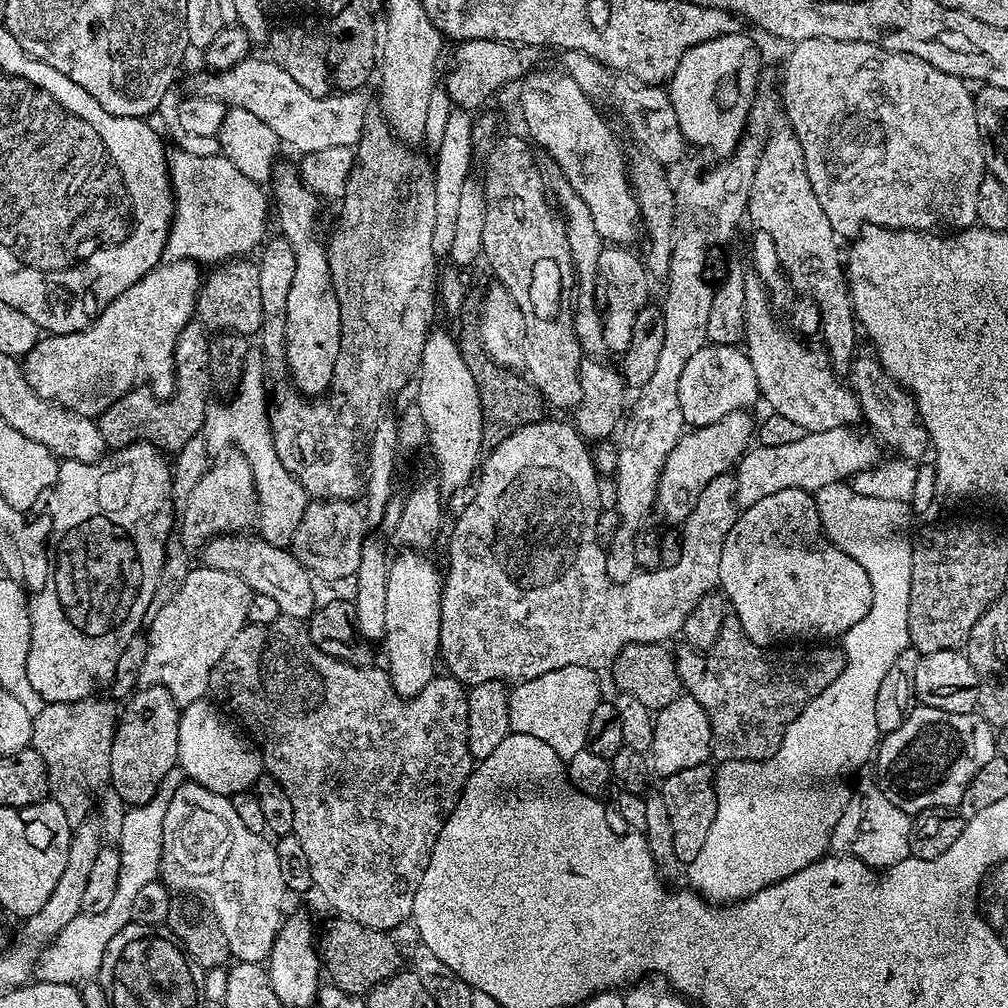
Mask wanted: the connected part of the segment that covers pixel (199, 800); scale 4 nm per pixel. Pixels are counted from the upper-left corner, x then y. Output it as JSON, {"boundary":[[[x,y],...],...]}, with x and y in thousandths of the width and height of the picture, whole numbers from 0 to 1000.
{"boundary":[[[189,776],[177,780],[169,796],[169,804],[165,804],[161,827],[163,834],[158,872],[166,877],[172,886],[189,887],[204,894],[216,911],[220,924],[224,926],[224,935],[228,935],[230,948],[235,953],[261,957],[270,944],[274,929],[278,926],[278,918],[284,912],[284,882],[280,875],[279,860],[276,859],[273,836],[259,826],[244,823],[244,818],[236,813],[236,807],[232,805],[227,791],[217,790],[204,784],[199,778]]]}

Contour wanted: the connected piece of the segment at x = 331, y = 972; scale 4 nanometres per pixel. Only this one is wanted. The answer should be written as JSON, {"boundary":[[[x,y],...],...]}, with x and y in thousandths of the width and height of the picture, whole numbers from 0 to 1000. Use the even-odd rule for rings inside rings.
{"boundary":[[[329,911],[319,929],[319,956],[328,975],[345,988],[364,989],[381,972],[394,968],[402,959],[403,948],[384,925],[359,919],[350,913]]]}

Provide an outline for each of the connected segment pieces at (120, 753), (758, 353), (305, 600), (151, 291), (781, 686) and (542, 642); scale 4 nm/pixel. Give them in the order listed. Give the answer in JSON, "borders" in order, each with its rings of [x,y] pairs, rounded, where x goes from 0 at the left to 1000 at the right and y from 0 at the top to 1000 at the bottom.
{"borders":[[[[146,680],[133,687],[126,697],[127,703],[120,705],[110,741],[110,781],[128,801],[143,799],[156,787],[161,772],[176,759],[177,720],[179,719],[179,700],[164,682]]],[[[749,272],[739,273],[738,288],[740,323],[736,341],[744,363],[748,363],[748,375],[752,375],[757,400],[762,400],[769,412],[792,419],[792,423],[796,423],[799,429],[852,422],[855,417],[853,394],[829,374],[832,372],[821,356],[821,350],[813,344],[801,345],[793,332],[787,331],[781,324],[778,326],[766,314],[768,306],[763,293]]],[[[227,530],[215,532],[207,536],[201,545],[201,559],[208,563],[215,563],[221,567],[233,567],[242,572],[246,582],[259,591],[267,591],[276,597],[279,608],[289,611],[292,615],[305,616],[306,612],[313,606],[312,585],[308,585],[310,571],[307,564],[302,563],[299,553],[291,552],[286,544],[274,544],[265,540],[261,534],[249,536],[246,530]]],[[[189,258],[165,262],[133,280],[79,329],[41,335],[22,357],[32,385],[53,401],[92,415],[136,383],[146,383],[160,395],[170,394],[175,387],[175,340],[183,324],[191,320],[200,273]]],[[[723,605],[720,613],[716,617],[716,629],[712,633],[712,637],[706,643],[697,647],[689,643],[682,641],[676,642],[676,647],[670,648],[671,660],[673,661],[673,669],[675,670],[675,678],[678,686],[690,693],[692,700],[696,700],[696,704],[700,704],[700,708],[706,717],[706,750],[711,755],[719,754],[762,754],[776,740],[780,724],[784,720],[784,716],[788,716],[792,712],[792,708],[796,708],[796,704],[808,692],[812,692],[815,688],[815,685],[819,685],[819,681],[823,681],[823,677],[827,677],[835,669],[837,664],[837,649],[832,642],[829,641],[813,641],[811,647],[774,647],[778,645],[767,645],[765,642],[757,639],[747,639],[746,635],[740,629],[740,625],[736,625],[736,617],[730,611],[729,607]]],[[[541,415],[535,417],[533,421],[527,421],[526,423],[518,423],[518,427],[510,427],[510,431],[500,434],[500,438],[497,438],[493,444],[487,445],[479,453],[478,459],[474,464],[474,475],[471,477],[470,485],[472,484],[472,489],[468,492],[468,497],[461,502],[460,505],[456,508],[456,513],[452,516],[452,521],[448,524],[448,533],[444,536],[444,567],[442,563],[442,570],[438,575],[438,617],[437,618],[437,650],[436,654],[438,656],[439,662],[440,659],[443,666],[446,668],[450,674],[455,675],[457,679],[461,681],[467,681],[470,679],[477,679],[478,677],[490,677],[495,675],[497,677],[515,677],[518,675],[529,675],[530,673],[538,673],[538,669],[546,669],[550,665],[558,665],[562,661],[577,661],[578,663],[586,663],[588,665],[596,665],[595,663],[602,664],[606,660],[607,656],[614,651],[615,646],[621,641],[626,639],[659,639],[663,637],[663,634],[666,631],[674,632],[679,625],[679,618],[681,613],[687,605],[694,597],[696,593],[700,590],[709,588],[711,586],[712,580],[714,578],[714,570],[712,569],[712,558],[716,558],[716,542],[720,538],[720,530],[724,526],[724,522],[728,522],[732,511],[732,505],[730,503],[730,473],[726,470],[719,470],[708,474],[708,478],[704,478],[696,486],[696,490],[692,494],[692,498],[688,498],[688,506],[685,506],[685,510],[679,516],[677,521],[677,531],[675,537],[677,538],[677,554],[673,554],[673,558],[669,561],[668,563],[654,563],[646,564],[642,569],[632,569],[626,571],[620,579],[610,579],[609,576],[605,573],[603,568],[603,554],[601,551],[601,544],[593,539],[590,536],[590,518],[593,514],[595,508],[597,507],[597,501],[595,499],[595,478],[596,473],[593,471],[591,466],[591,459],[587,456],[587,449],[585,447],[584,441],[581,439],[578,433],[571,428],[570,424],[566,420],[559,421],[556,417],[547,417],[547,415]]]]}

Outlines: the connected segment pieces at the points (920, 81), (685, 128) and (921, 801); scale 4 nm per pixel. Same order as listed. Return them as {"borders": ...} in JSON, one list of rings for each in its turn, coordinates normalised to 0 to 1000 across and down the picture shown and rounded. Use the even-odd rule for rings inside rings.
{"borders":[[[[804,38],[796,40],[785,45],[786,53],[782,56],[782,61],[778,63],[778,111],[780,121],[786,127],[792,141],[796,145],[796,157],[800,163],[800,173],[804,177],[804,185],[808,188],[808,192],[812,196],[813,203],[819,210],[819,216],[823,216],[823,224],[828,228],[830,235],[845,236],[850,233],[858,225],[858,223],[866,222],[872,226],[892,226],[894,230],[924,230],[926,228],[951,228],[953,226],[962,226],[969,221],[968,209],[970,208],[970,185],[974,185],[978,168],[976,165],[976,150],[972,144],[972,134],[970,133],[970,117],[968,116],[968,105],[966,102],[965,92],[960,92],[961,84],[953,79],[950,75],[943,75],[935,69],[931,69],[927,65],[923,65],[923,62],[915,62],[915,58],[907,58],[903,54],[895,54],[894,52],[881,52],[877,48],[872,48],[866,44],[859,42],[831,42],[823,38]]],[[[737,31],[683,48],[665,80],[669,113],[684,144],[703,147],[710,157],[721,157],[730,148],[756,78],[754,52]]],[[[906,701],[891,724],[880,727],[867,750],[873,782],[896,806],[912,808],[944,804],[954,796],[966,768],[989,747],[989,723],[968,706],[946,708],[930,702]]]]}

